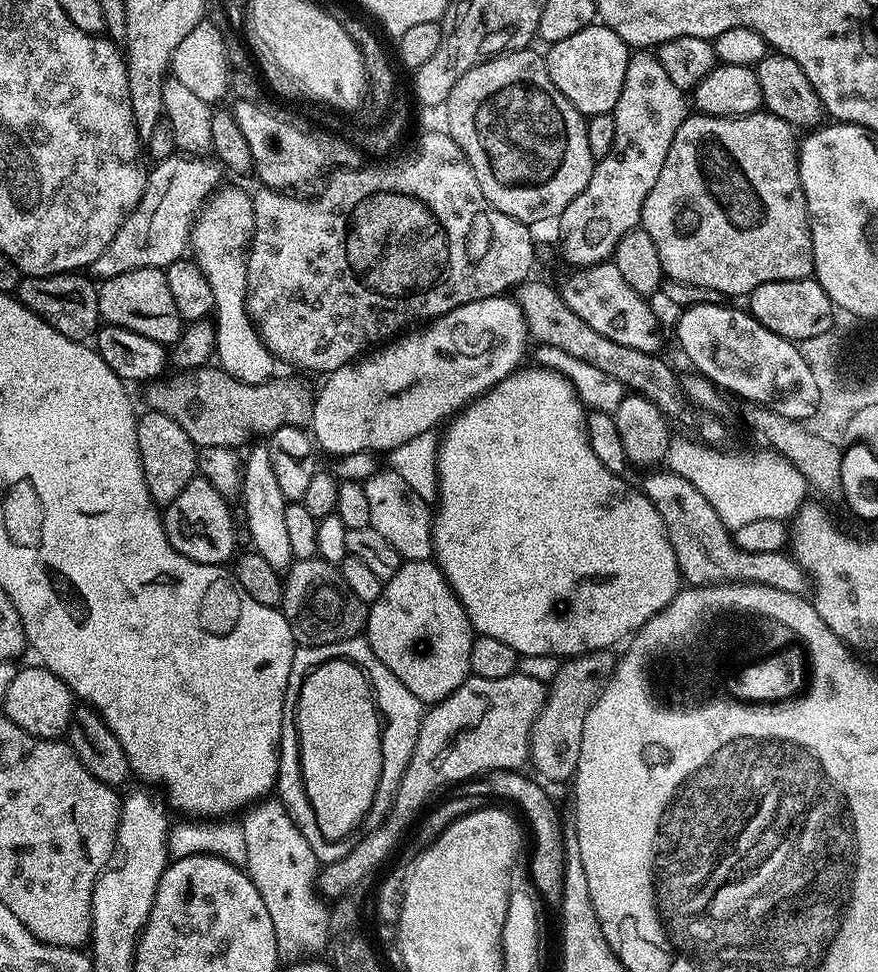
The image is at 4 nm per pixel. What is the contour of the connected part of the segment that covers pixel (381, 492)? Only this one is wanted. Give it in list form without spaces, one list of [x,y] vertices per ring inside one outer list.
[[[389,468],[379,469],[363,481],[366,498],[369,499],[369,527],[378,531],[396,550],[401,559],[427,560],[433,555],[432,550],[432,512],[429,503],[406,486],[398,474]]]

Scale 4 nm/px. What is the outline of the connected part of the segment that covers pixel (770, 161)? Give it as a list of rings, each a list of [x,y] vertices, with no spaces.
[[[767,110],[751,112],[745,116],[689,114],[682,126],[678,126],[678,134],[674,134],[674,142],[670,142],[670,154],[666,154],[666,162],[662,162],[662,171],[654,181],[650,194],[646,194],[646,202],[640,215],[640,227],[644,228],[646,234],[650,234],[650,239],[654,241],[658,258],[662,258],[662,270],[667,279],[686,282],[690,286],[706,286],[710,290],[718,290],[726,298],[747,298],[758,286],[766,282],[809,279],[814,272],[812,222],[808,218],[808,199],[802,190],[797,129]]]

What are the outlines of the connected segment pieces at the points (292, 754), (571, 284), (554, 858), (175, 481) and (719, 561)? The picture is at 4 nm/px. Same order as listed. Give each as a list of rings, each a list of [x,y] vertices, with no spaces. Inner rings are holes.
[[[355,638],[349,640],[339,640],[336,643],[328,643],[326,645],[314,645],[312,647],[297,647],[295,654],[290,657],[290,682],[286,686],[286,698],[284,699],[284,721],[282,722],[282,730],[280,731],[280,775],[278,777],[278,796],[284,801],[284,805],[288,807],[288,813],[292,815],[292,821],[298,826],[300,833],[306,838],[306,842],[310,842],[310,850],[314,850],[317,860],[321,862],[331,862],[342,858],[346,854],[350,854],[350,850],[354,850],[354,846],[358,846],[358,842],[362,842],[366,837],[385,823],[389,809],[392,807],[392,799],[396,796],[396,787],[400,784],[402,774],[406,770],[406,766],[412,757],[412,751],[416,745],[418,738],[418,730],[420,729],[420,720],[425,714],[425,705],[414,694],[410,694],[410,690],[406,690],[406,686],[402,686],[402,682],[398,682],[398,678],[394,678],[394,674],[390,674],[390,670],[386,670],[386,666],[374,654],[374,650],[368,645],[367,639]],[[328,656],[350,656],[354,658],[366,672],[370,682],[374,682],[376,692],[378,692],[378,700],[380,706],[390,712],[390,720],[388,720],[388,732],[386,732],[386,744],[384,744],[384,776],[382,776],[382,786],[380,786],[380,794],[378,794],[378,802],[376,802],[376,820],[370,824],[370,830],[362,832],[358,836],[358,841],[350,842],[350,844],[338,844],[338,846],[326,846],[324,838],[320,836],[320,830],[316,826],[314,816],[310,814],[310,806],[304,798],[302,792],[302,784],[300,784],[300,772],[298,772],[298,764],[296,764],[296,738],[294,738],[294,728],[292,728],[292,708],[294,708],[294,700],[298,700],[300,693],[300,678],[306,670],[314,668],[316,664],[320,664],[324,658]]]
[[[615,262],[594,264],[591,268],[583,268],[571,273],[573,276],[562,287],[562,295],[566,306],[582,318],[592,329],[598,330],[602,338],[610,338],[610,342],[618,342],[618,346],[631,346],[633,350],[643,352],[661,351],[664,336],[660,333],[660,320],[645,297],[639,296],[632,287],[622,279]]]
[[[501,770],[490,772],[479,778],[473,778],[467,782],[451,785],[452,796],[475,796],[483,798],[487,792],[493,792],[504,800],[513,800],[520,804],[522,811],[528,815],[528,824],[532,827],[532,836],[536,839],[536,845],[532,848],[532,884],[540,891],[539,899],[552,906],[559,905],[562,898],[562,886],[564,885],[564,828],[560,824],[560,816],[552,805],[552,800],[535,784],[537,781],[531,775],[523,776],[520,770]]]
[[[144,410],[137,415],[136,433],[138,434],[138,454],[142,462],[142,470],[146,478],[146,486],[150,490],[150,498],[157,506],[167,506],[186,490],[186,482],[190,482],[198,474],[198,447],[186,434],[186,430],[168,418],[166,414]]]
[[[656,470],[645,476],[648,477],[645,478],[644,484],[642,483],[642,491],[644,495],[650,498],[654,510],[658,510],[666,534],[670,538],[670,546],[676,555],[681,577],[689,585],[711,586],[727,582],[741,582],[745,584],[766,584],[787,592],[801,591],[802,573],[800,567],[787,551],[771,552],[770,554],[750,554],[742,551],[737,548],[733,537],[730,535],[730,530],[724,525],[722,518],[718,518],[718,510],[714,510],[714,506],[710,506],[710,502],[706,502],[706,498],[702,498],[702,494],[697,488],[690,482],[686,482],[686,478],[682,478],[671,470]]]

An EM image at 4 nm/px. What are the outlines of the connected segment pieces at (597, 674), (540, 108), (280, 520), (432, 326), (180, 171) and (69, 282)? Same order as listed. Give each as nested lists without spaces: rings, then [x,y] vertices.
[[[600,648],[596,652],[583,652],[581,656],[565,659],[552,684],[550,680],[544,705],[532,723],[530,764],[536,767],[537,777],[568,781],[575,777],[578,754],[582,750],[582,726],[586,722],[586,714],[592,709],[592,703],[600,695],[602,681],[611,676],[616,667],[617,657],[612,654],[609,649]]]
[[[527,47],[502,52],[462,73],[446,101],[446,131],[466,154],[486,202],[510,218],[537,226],[543,220],[555,221],[582,194],[594,161],[586,143],[586,117],[554,86],[544,56],[532,51]]]
[[[249,447],[246,459],[242,464],[240,478],[240,491],[238,500],[244,503],[244,520],[248,523],[248,536],[252,539],[251,547],[279,574],[288,571],[293,563],[290,541],[286,531],[286,506],[289,501],[284,499],[282,490],[278,487],[278,480],[274,475],[273,467],[270,466],[270,456],[267,447]]]
[[[504,294],[459,304],[447,314],[433,317],[421,328],[393,339],[325,377],[324,386],[313,399],[310,423],[315,443],[321,451],[326,450],[330,456],[360,452],[382,454],[420,433],[431,431],[440,419],[451,417],[464,404],[515,371],[521,365],[528,343],[524,315],[515,299]]]
[[[173,154],[159,161],[156,169],[153,167],[149,171],[146,190],[138,206],[126,218],[126,222],[122,222],[118,234],[114,234],[114,242],[110,242],[110,246],[106,246],[104,253],[91,265],[93,277],[100,276],[99,279],[105,281],[130,270],[165,269],[185,255],[194,217],[207,199],[207,192],[213,191],[212,186],[221,172],[215,163],[207,164],[206,160]]]
[[[79,271],[55,272],[49,276],[24,276],[16,287],[15,297],[29,308],[38,318],[42,318],[58,334],[71,340],[88,342],[95,337],[101,327],[100,311],[98,310],[98,288],[87,275]]]

